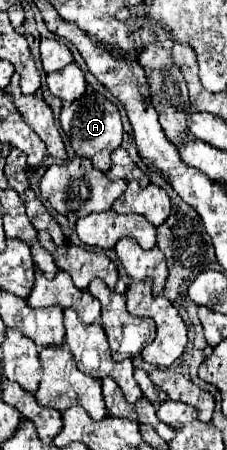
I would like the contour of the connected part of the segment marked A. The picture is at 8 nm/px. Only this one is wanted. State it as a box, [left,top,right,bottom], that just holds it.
[60,90,122,172]

